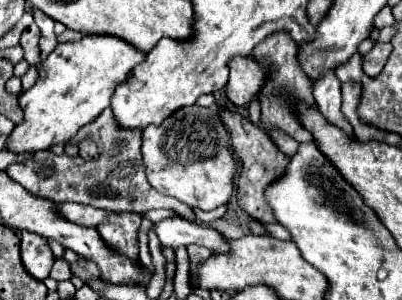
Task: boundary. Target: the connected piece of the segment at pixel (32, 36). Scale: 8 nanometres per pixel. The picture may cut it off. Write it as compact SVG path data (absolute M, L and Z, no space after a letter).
M35 23L23 31L21 47L25 49L25 61L29 61L29 65L37 65L41 51L39 51L39 27L35 27Z

